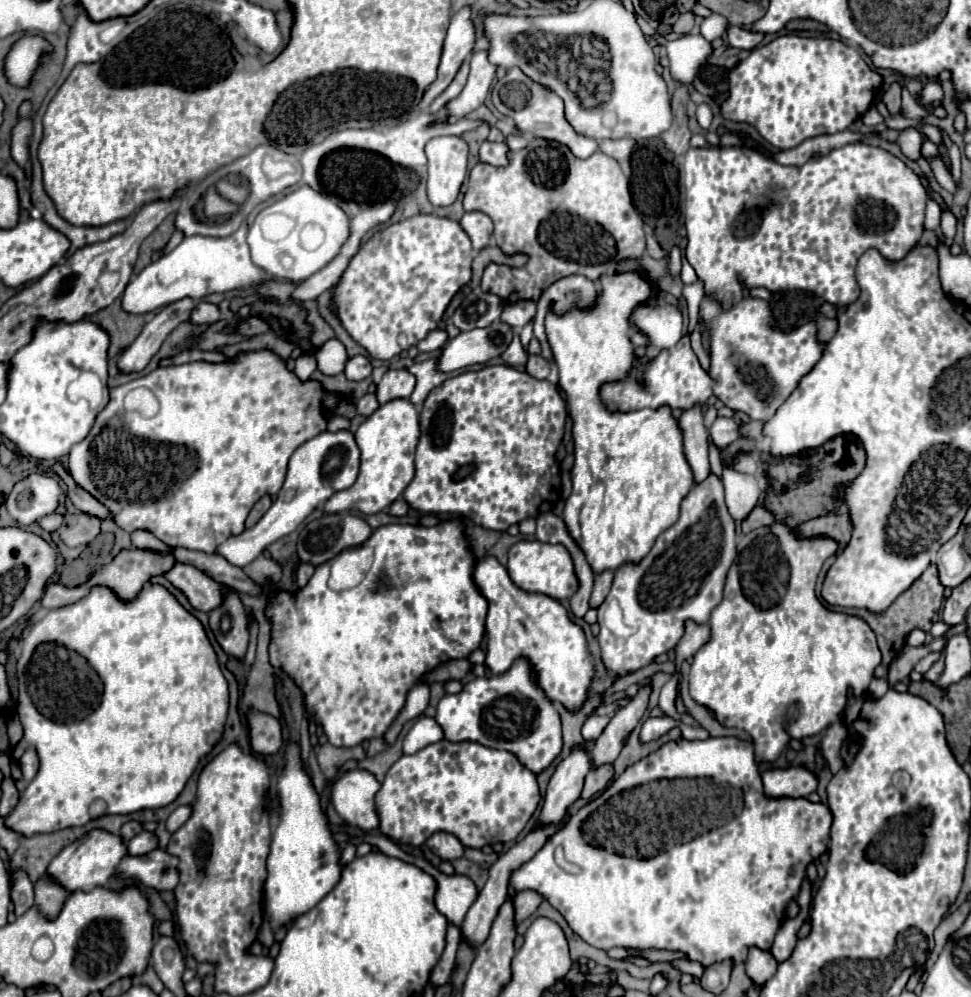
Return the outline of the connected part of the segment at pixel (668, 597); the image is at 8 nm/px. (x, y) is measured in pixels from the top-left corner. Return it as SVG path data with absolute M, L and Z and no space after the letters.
M714 472L708 474L706 480L698 482L688 496L682 500L682 510L680 518L676 524L672 524L658 540L654 542L652 550L638 562L638 564L622 564L614 572L614 584L610 590L610 598L616 598L624 610L624 622L628 622L630 628L634 628L634 634L628 638L614 636L606 626L602 624L600 618L600 648L602 648L602 660L606 668L614 674L628 674L630 670L638 670L654 660L658 654L666 654L676 646L684 632L684 620L694 620L698 624L708 622L710 612L714 606L720 604L722 600L722 588L726 580L726 572L730 564L734 562L736 556L736 524L732 516L726 510L724 504L724 486L722 478L716 476Z

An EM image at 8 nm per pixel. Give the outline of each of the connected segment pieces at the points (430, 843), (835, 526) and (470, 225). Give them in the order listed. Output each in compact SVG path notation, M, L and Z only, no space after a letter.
M436 832L426 840L426 846L440 856L442 860L456 860L464 854L464 846L460 844L460 840L448 832Z
M828 512L816 520L810 522L802 522L798 528L800 536L828 536L834 538L840 548L844 548L850 538L852 538L852 530L854 524L850 520L850 514L846 512Z
M466 212L460 220L460 226L470 236L474 250L478 252L492 242L492 220L484 212Z

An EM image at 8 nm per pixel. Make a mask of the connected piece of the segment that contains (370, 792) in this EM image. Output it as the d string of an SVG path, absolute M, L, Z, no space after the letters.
M352 770L344 774L332 788L332 804L336 812L360 830L376 830L380 816L374 796L380 790L376 778L366 770Z

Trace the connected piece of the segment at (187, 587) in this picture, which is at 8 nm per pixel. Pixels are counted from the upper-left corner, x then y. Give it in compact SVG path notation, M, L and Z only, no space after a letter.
M176 564L168 574L164 574L164 578L168 578L172 586L182 590L192 608L200 612L212 612L222 604L222 600L226 600L224 584L212 580L194 566Z

